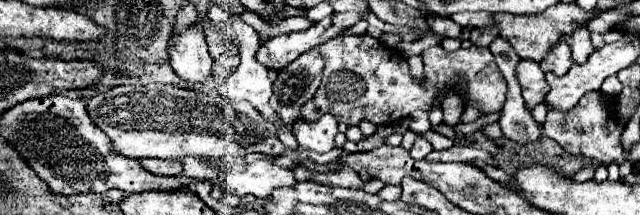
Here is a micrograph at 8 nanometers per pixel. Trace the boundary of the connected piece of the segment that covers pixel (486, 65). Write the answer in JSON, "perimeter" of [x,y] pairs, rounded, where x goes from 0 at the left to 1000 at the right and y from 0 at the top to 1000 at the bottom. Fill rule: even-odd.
{"perimeter":[[[575,167],[575,186],[563,177],[563,242],[522,242],[522,214],[509,214],[509,242],[500,242],[500,251],[506,279],[503,381],[500,381],[491,456],[472,493],[472,558],[497,558],[503,530],[516,521],[525,540],[528,567],[538,567],[544,586],[553,586],[563,558],[578,558],[588,586],[591,577],[616,577],[628,549],[638,549],[650,512],[672,521],[678,502],[691,502],[691,474],[700,456],[703,428],[725,456],[728,484],[750,502],[753,530],[781,521],[788,493],[788,465],[791,465],[791,372],[788,372],[784,335],[778,326],[769,242],[763,223],[750,223],[750,214],[734,214],[728,233],[719,223],[709,242],[694,233],[688,205],[672,214],[669,233],[659,242],[659,279],[663,279],[663,363],[659,372],[653,372],[641,344],[638,288],[619,223],[606,223],[581,167]],[[716,372],[725,372],[728,409],[716,400]]]}

